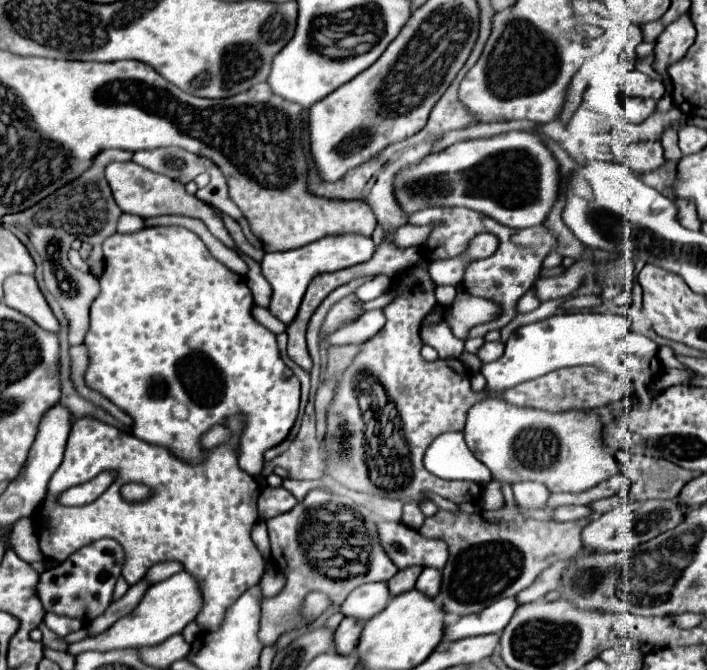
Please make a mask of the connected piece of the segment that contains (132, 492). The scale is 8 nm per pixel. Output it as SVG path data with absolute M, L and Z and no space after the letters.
M128 484L128 486L122 488L122 494L128 500L144 500L150 494L150 488L144 488L144 486L138 486L138 484Z

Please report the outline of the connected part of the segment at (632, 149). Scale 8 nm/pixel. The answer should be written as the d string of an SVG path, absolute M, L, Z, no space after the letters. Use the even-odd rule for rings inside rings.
M638 140L628 146L626 162L634 172L644 174L664 164L664 150L656 140Z

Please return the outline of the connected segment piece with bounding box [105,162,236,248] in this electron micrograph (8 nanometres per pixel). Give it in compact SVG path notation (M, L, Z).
M112 162L105 169L105 176L107 173L114 173L118 171L118 176L108 176L108 182L110 186L116 186L112 188L112 194L114 194L114 200L116 204L122 208L122 212L128 212L128 214L136 214L140 218L154 218L154 216L162 216L160 212L168 212L168 214L176 214L176 216L189 216L202 220L208 230L222 242L226 244L228 248L236 248L228 230L224 228L224 224L220 224L222 220L214 214L214 210L204 203L195 195L190 195L184 190L184 186L179 182L170 180L168 176L163 174L154 173L148 170L144 170L142 166L135 162Z

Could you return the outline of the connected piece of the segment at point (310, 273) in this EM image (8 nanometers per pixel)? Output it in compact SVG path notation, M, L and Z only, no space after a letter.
M344 234L344 236L322 238L322 240L316 240L312 244L302 246L302 248L296 248L296 250L266 254L262 260L262 272L272 286L272 302L270 302L268 310L280 322L290 324L296 318L296 312L298 312L302 298L304 298L304 292L316 274L336 272L336 270L350 268L350 266L356 266L360 262L366 262L372 258L374 250L376 250L376 246L374 246L372 238L358 236L358 234Z

